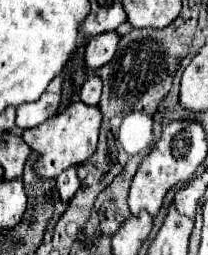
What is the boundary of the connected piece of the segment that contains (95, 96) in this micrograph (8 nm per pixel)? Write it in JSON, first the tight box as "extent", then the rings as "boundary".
{"extent":[80,74,102,106],"boundary":[[[90,74],[80,88],[80,100],[84,104],[96,106],[100,102],[100,94],[102,94],[102,78],[98,74]]]}

